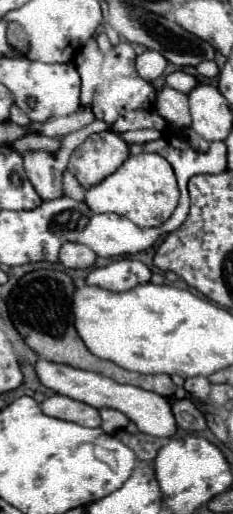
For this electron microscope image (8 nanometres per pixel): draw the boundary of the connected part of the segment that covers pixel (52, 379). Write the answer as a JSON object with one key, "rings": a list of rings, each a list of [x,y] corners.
{"rings":[[[46,360],[36,362],[36,374],[38,374],[40,382],[46,388],[54,390],[56,394],[70,396],[70,398],[84,402],[84,404],[90,404],[94,408],[120,410],[144,434],[150,434],[150,436],[156,436],[156,438],[170,438],[176,432],[176,420],[174,420],[174,414],[172,414],[172,404],[170,404],[170,398],[166,398],[166,396],[160,396],[156,392],[148,392],[148,390],[132,386],[132,384],[118,384],[112,378],[106,378],[106,376],[96,374],[96,372],[78,370],[78,368],[72,368],[72,366],[54,364],[54,362],[46,362]]]}

